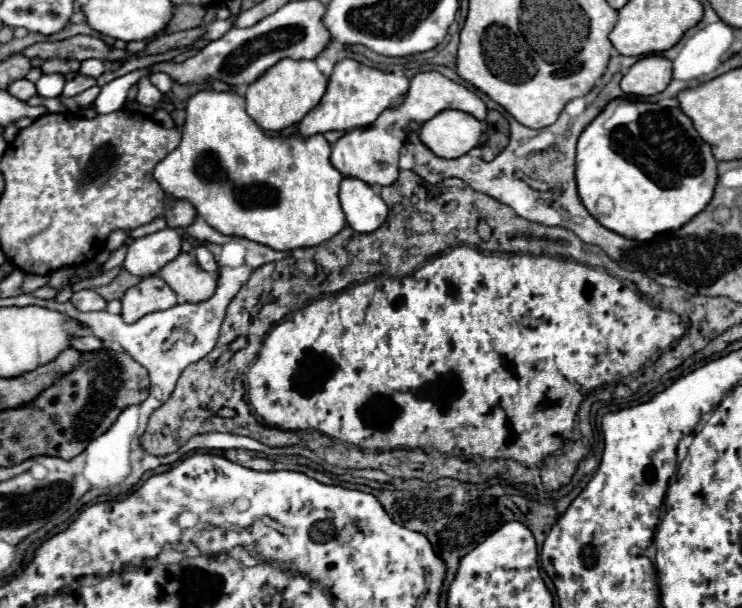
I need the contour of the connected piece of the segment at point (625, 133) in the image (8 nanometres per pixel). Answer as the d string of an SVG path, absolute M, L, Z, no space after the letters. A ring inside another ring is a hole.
M624 98L612 100L602 114L588 124L576 146L576 183L578 196L586 210L608 230L630 240L650 240L658 232L682 228L712 200L718 182L716 160L710 144L706 144L692 126L692 120L680 110L660 110L650 102L630 102ZM610 196L614 210L608 216L596 212L596 200Z

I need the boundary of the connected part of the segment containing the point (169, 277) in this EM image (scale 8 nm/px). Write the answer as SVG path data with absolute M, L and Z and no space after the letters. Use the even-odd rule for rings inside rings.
M192 252L176 256L158 272L158 276L178 294L180 300L194 304L208 300L218 284L216 274L202 270Z

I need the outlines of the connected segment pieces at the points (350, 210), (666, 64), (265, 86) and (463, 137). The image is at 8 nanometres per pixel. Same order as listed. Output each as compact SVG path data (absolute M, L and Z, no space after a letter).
M344 178L340 184L340 204L346 214L346 222L356 232L368 234L378 230L386 216L388 206L376 194L376 190L358 178Z
M652 54L640 58L620 82L620 88L626 96L654 96L660 94L672 80L672 62L664 56Z
M284 58L266 70L254 84L246 90L246 112L248 116L268 132L280 132L298 124L324 96L326 92L326 78L316 68L314 60L292 60Z
M444 110L420 126L420 142L440 158L460 158L478 146L482 124L460 110Z

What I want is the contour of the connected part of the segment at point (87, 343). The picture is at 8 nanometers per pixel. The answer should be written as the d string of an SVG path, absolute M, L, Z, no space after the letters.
M86 334L86 336L80 336L80 338L74 338L72 340L72 346L80 352L98 352L98 350L104 350L104 344L100 338L96 338L94 334Z

